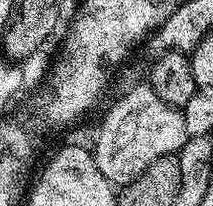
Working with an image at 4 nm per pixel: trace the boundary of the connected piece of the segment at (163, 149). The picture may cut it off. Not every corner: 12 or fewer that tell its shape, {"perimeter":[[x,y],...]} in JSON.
{"perimeter":[[149,84],[110,111],[92,145],[111,186],[132,184],[188,137]]}

